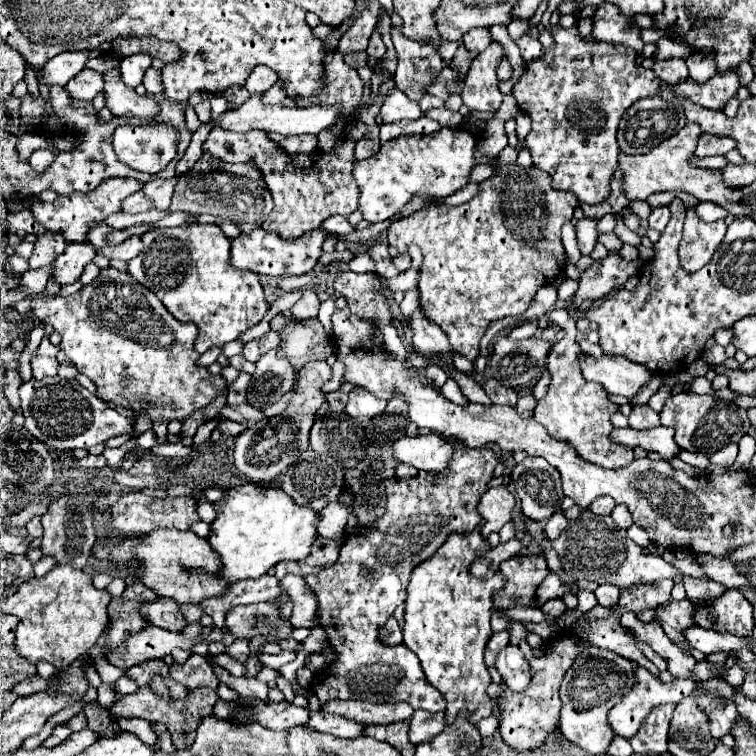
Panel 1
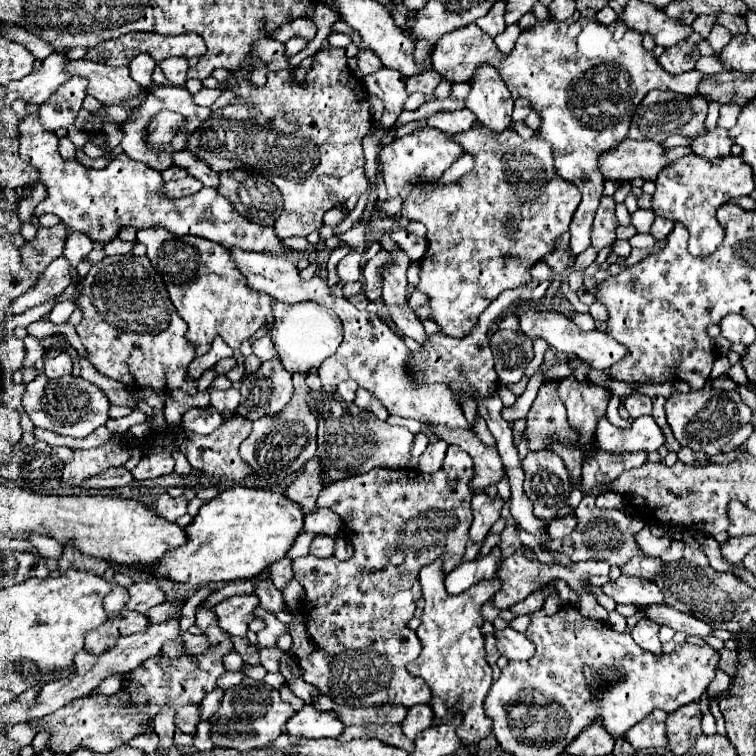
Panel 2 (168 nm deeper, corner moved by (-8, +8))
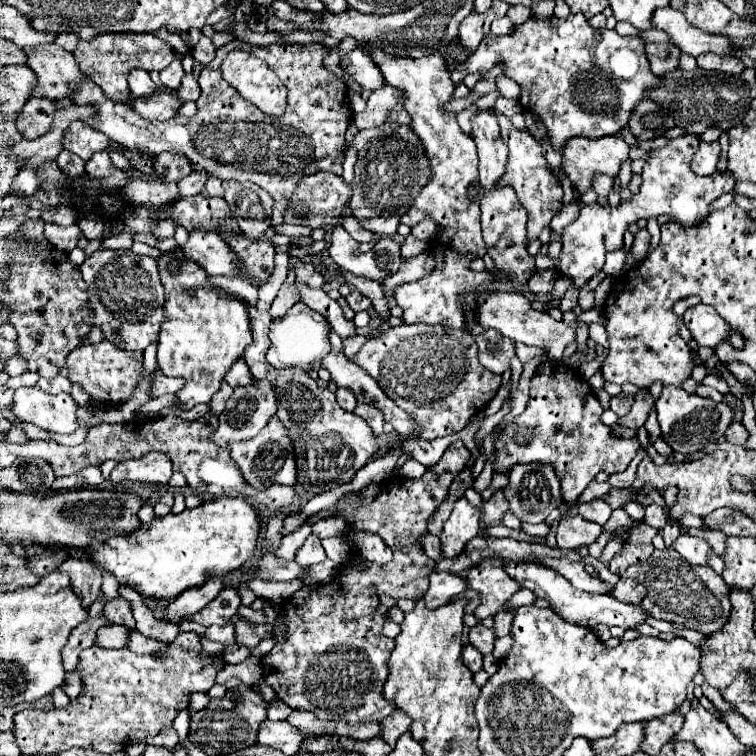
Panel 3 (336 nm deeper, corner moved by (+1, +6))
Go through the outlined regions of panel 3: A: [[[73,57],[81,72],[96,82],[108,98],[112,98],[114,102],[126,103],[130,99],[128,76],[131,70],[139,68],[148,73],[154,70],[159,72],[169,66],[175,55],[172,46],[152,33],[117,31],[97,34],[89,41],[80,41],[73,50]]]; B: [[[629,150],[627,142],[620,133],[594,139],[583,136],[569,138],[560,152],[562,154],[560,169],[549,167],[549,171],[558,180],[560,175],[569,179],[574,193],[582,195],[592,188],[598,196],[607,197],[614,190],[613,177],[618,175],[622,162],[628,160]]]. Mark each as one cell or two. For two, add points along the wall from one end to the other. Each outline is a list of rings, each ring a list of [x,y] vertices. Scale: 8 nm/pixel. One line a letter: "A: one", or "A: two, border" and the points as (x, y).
A: one
B: two, border (612, 177), (598, 172), (592, 178), (592, 187)

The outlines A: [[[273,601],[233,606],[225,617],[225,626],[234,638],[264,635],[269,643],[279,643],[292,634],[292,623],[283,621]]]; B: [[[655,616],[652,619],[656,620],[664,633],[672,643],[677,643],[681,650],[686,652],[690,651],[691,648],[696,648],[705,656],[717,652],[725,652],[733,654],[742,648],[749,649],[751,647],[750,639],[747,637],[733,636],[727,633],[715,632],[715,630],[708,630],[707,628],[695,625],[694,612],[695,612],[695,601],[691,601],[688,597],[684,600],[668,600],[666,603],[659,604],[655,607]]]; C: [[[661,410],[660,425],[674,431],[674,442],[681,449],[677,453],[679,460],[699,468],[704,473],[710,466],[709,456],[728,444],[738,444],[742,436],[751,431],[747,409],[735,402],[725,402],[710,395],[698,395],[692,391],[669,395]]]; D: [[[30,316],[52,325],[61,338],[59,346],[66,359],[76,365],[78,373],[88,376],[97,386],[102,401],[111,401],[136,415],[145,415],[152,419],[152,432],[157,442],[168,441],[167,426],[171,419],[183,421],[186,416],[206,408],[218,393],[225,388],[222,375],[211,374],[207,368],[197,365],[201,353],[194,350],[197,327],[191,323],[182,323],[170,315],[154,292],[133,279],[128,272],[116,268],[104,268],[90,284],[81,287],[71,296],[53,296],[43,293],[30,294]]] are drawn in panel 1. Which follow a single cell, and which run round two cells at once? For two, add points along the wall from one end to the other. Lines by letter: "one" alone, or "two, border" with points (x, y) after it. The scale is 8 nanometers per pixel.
A: one
B: two, border (695, 625), (690, 625), (682, 631), (683, 637), (692, 647)
C: two, border (681, 449), (705, 453), (708, 456)
D: one

